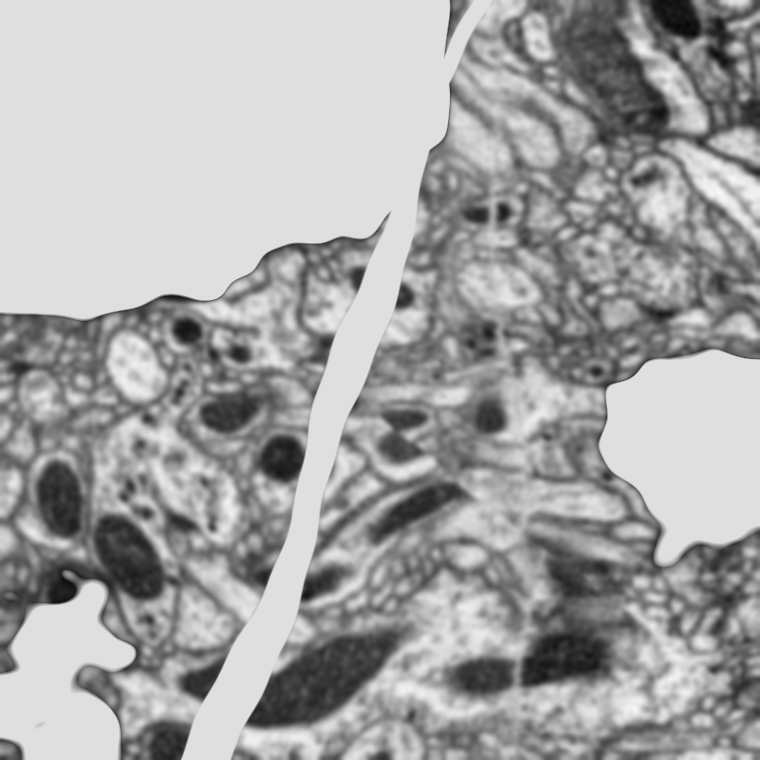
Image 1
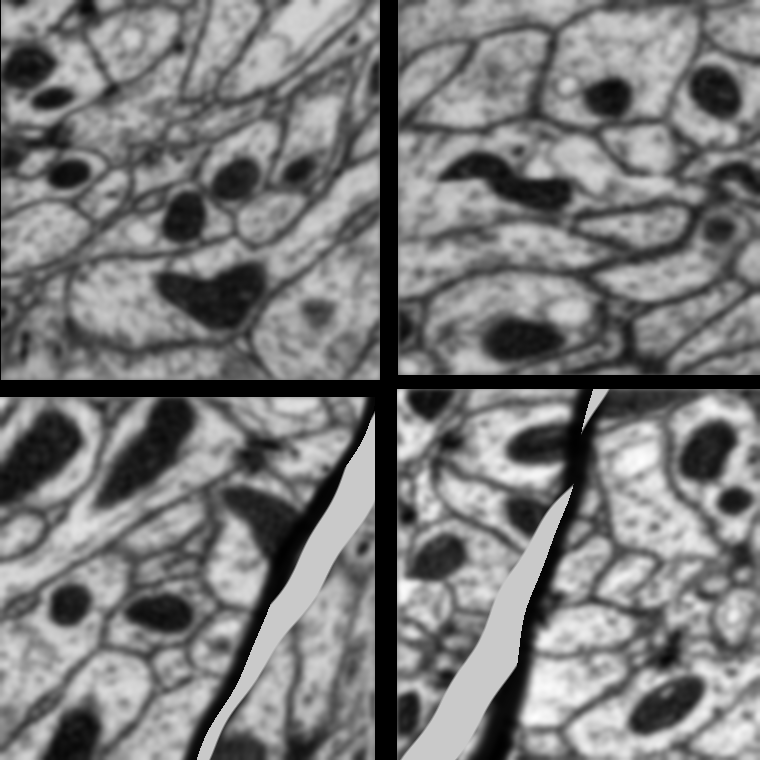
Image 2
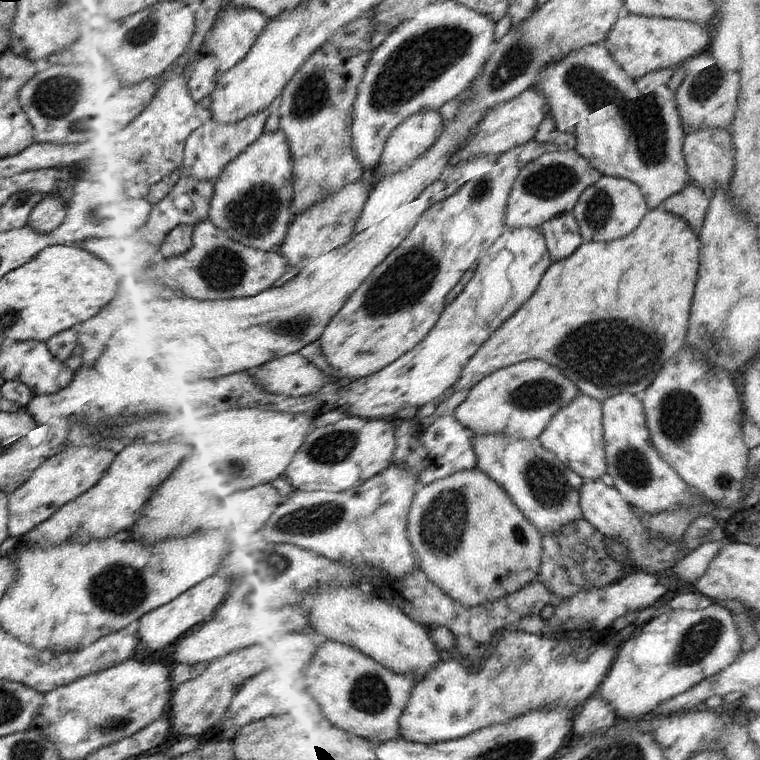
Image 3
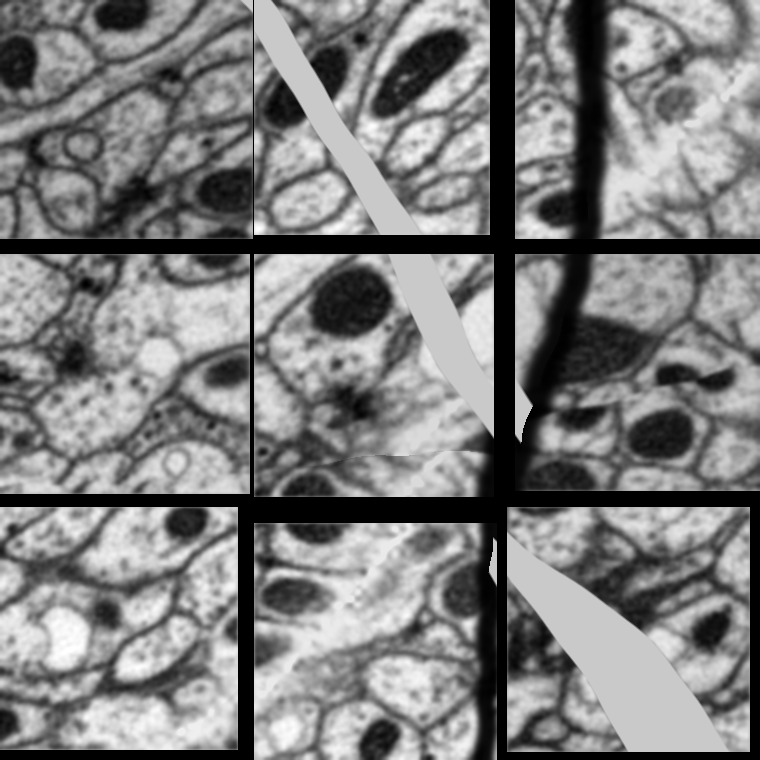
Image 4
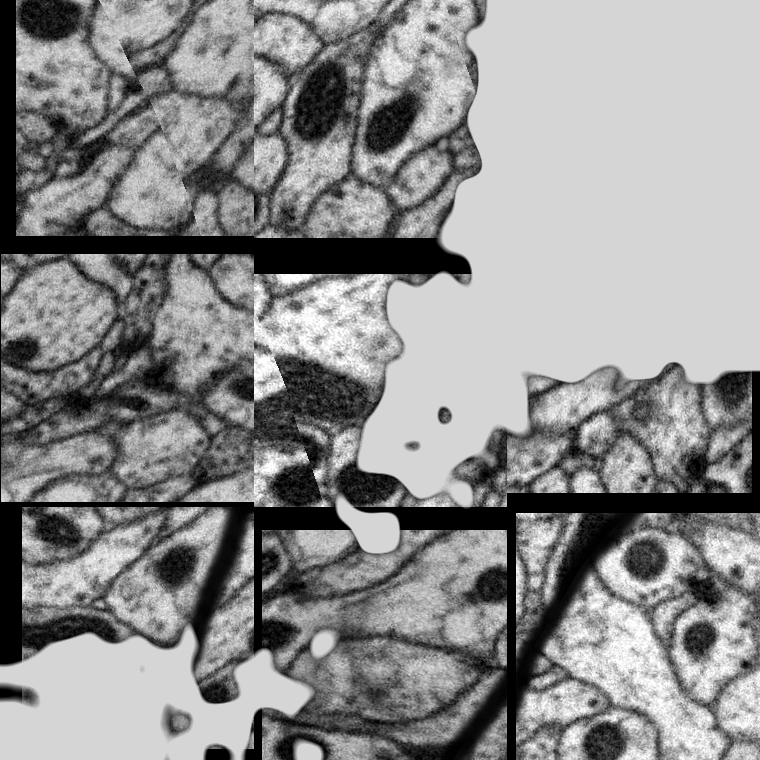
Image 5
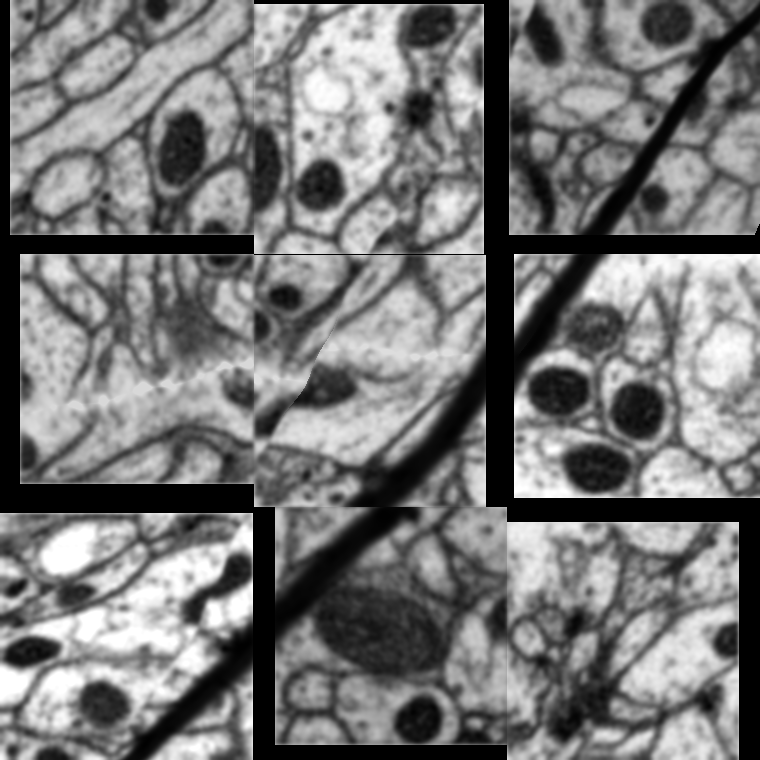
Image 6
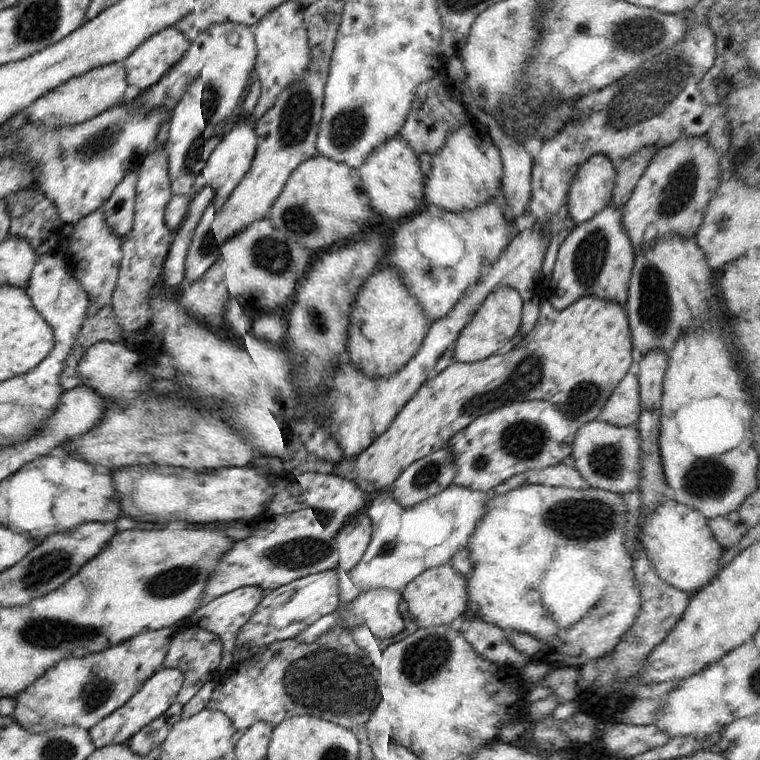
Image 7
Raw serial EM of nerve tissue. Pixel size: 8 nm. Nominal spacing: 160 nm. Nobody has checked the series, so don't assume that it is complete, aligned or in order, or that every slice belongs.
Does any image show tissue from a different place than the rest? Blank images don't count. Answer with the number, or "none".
1

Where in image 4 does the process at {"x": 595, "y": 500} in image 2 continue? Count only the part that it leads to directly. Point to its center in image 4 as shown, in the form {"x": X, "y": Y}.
{"x": 571, "y": 421}

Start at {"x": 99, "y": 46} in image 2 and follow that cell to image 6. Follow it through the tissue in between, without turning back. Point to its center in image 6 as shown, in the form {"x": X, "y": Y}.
{"x": 173, "y": 3}

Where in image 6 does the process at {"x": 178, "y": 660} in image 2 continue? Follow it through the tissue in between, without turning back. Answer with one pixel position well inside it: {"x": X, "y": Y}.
{"x": 569, "y": 196}

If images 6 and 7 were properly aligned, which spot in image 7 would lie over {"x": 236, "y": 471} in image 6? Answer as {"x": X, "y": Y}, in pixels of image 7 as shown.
{"x": 235, "y": 483}

